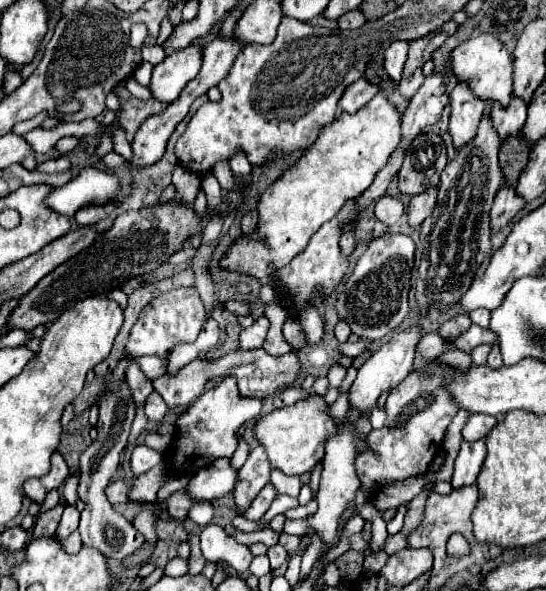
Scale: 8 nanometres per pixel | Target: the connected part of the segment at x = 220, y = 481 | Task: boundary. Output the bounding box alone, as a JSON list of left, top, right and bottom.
[185,459,237,501]

